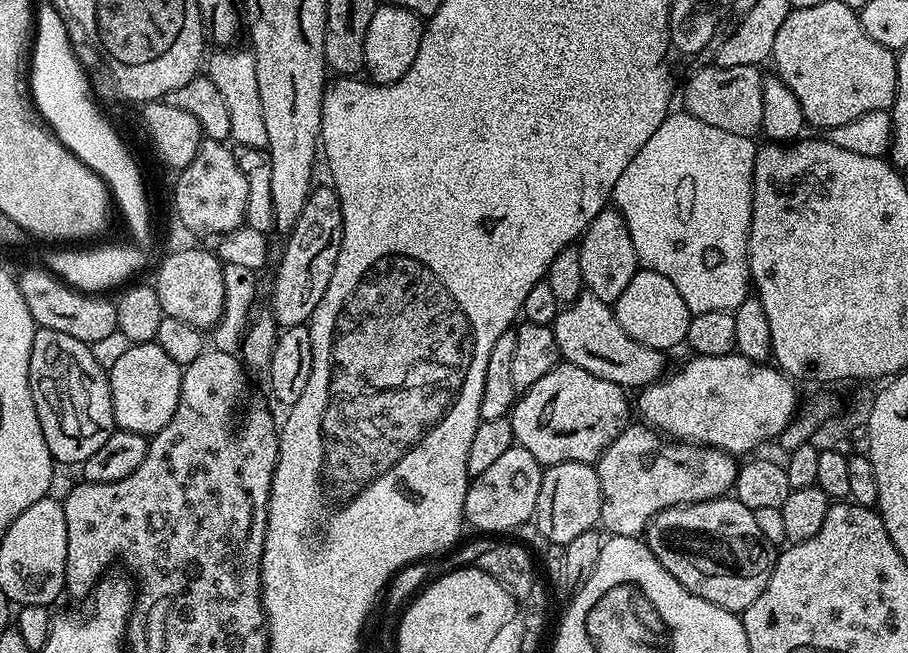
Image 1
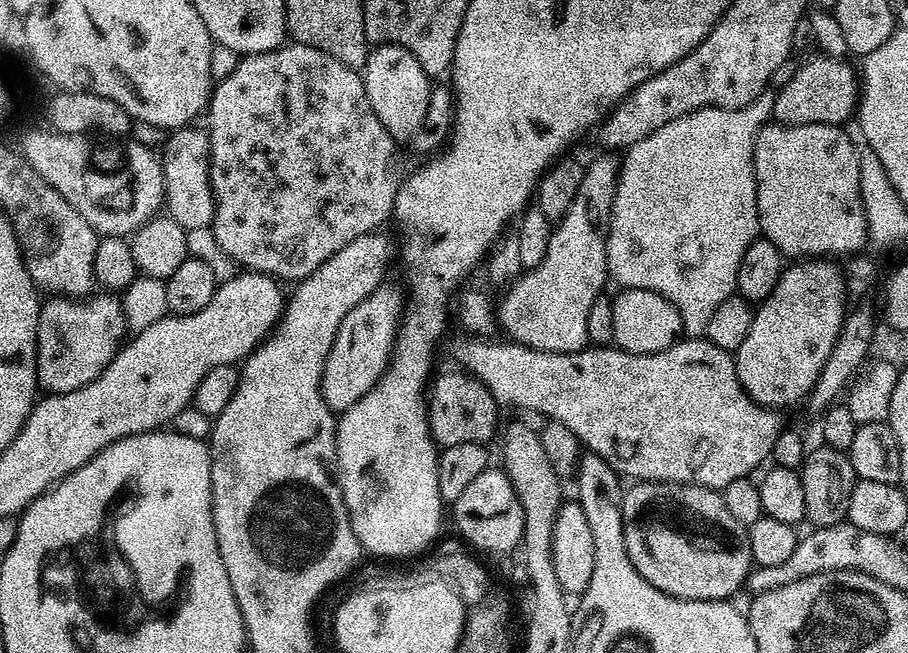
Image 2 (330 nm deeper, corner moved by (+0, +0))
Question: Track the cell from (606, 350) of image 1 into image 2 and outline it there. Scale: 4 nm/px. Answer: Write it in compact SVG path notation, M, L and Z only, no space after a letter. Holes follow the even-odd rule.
M600 155L604 156L587 161L570 210L553 227L546 258L507 285L508 293L498 300L499 327L505 328L515 343L543 352L580 352L589 347L586 318L590 318L590 306L605 291L604 283L610 280L608 221L622 163L619 155Z

